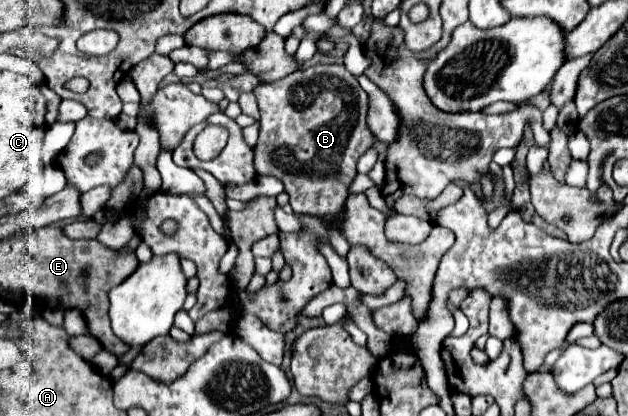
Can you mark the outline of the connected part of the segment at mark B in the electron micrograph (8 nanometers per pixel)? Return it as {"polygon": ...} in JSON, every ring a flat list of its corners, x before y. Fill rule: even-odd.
{"polygon":[[314,65,308,69,298,69,296,73,276,83,256,87,254,93,262,113,260,137,254,147,258,175,274,175,284,183,286,193,290,195,292,211,296,215,312,215,324,219,328,223,330,243,336,247,340,257,346,257,350,245,344,235,340,235,340,215,344,213,344,203,350,195,348,187,356,177,356,163,360,155,364,155,366,149,376,143,376,137,372,131,368,131,366,125,368,95,364,95,364,89,356,83,356,77,344,65]]}

